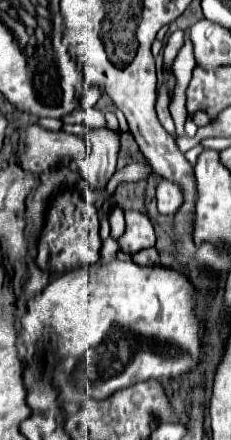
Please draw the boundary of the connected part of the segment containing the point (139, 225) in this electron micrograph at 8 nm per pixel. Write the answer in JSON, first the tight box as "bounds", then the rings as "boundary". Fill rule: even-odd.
{"bounds":[119,211,155,253],"boundary":[[[125,211],[125,233],[119,237],[119,247],[125,253],[135,253],[155,245],[155,231],[145,213]]]}

